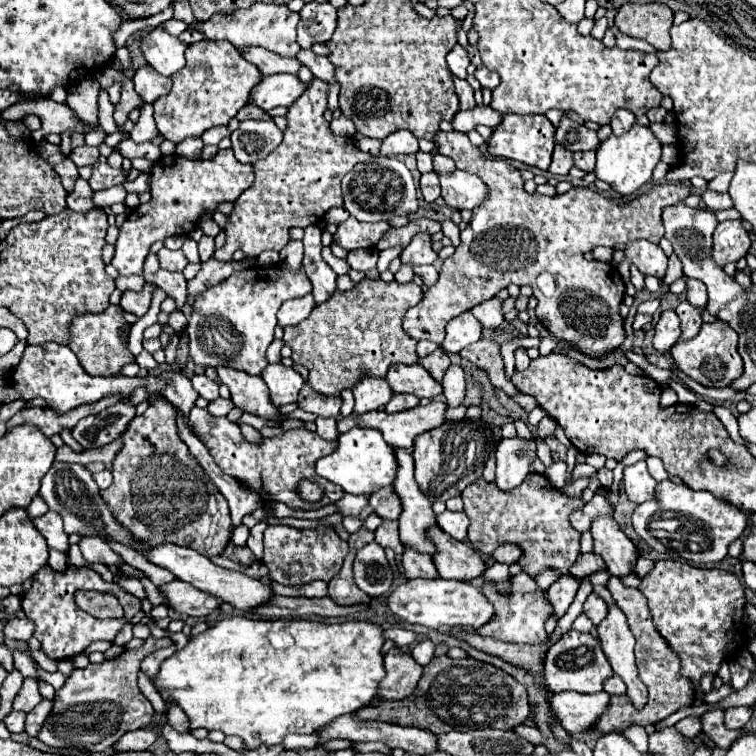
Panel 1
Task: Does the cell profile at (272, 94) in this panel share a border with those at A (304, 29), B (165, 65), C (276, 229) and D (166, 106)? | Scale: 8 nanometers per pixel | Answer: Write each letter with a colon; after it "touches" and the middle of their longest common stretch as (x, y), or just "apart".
A: apart
B: apart
C: touches (299, 96)
D: touches (252, 88)

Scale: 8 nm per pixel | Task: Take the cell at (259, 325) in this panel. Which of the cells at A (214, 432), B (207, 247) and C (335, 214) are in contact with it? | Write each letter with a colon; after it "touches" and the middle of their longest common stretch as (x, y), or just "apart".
A: apart
B: apart
C: apart

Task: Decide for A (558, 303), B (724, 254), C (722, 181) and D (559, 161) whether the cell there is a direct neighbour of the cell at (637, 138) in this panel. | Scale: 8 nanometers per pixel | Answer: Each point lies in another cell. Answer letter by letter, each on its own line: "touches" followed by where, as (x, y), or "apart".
A: touches (633, 195)
B: apart
C: apart
D: apart

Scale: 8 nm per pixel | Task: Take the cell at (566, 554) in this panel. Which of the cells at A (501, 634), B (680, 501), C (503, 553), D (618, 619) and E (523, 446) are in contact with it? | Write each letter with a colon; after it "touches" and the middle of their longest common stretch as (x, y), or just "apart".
A: touches (528, 574)
B: apart
C: touches (511, 544)
D: apart
E: touches (513, 487)

